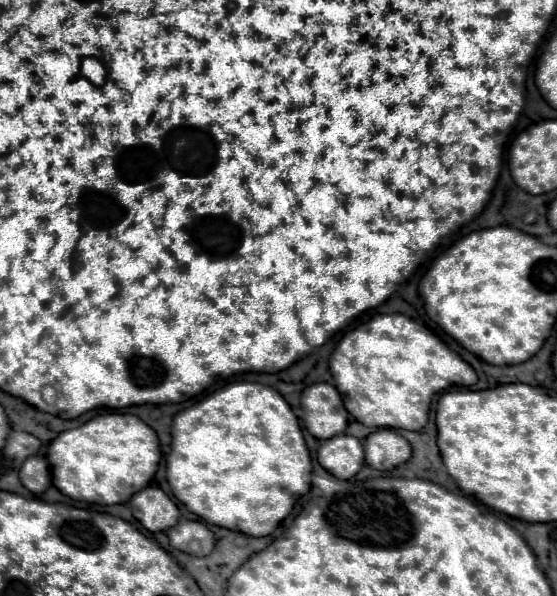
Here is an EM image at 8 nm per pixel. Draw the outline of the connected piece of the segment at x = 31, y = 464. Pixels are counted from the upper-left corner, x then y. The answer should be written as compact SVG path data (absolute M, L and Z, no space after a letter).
M29 457L23 463L21 471L19 471L19 479L21 479L23 487L27 487L31 493L41 495L51 485L51 473L49 473L47 459L43 459L43 457Z

